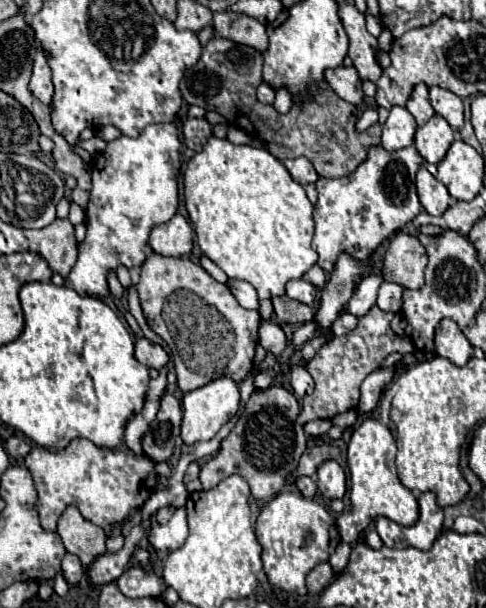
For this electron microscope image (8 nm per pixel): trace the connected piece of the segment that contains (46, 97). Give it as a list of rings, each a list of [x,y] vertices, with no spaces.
[[[37,51],[33,59],[33,73],[29,79],[29,91],[33,97],[37,97],[41,103],[49,105],[53,97],[53,83],[51,83],[51,69],[47,65],[47,59],[43,51]]]

